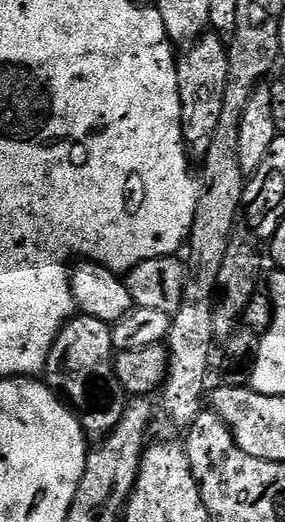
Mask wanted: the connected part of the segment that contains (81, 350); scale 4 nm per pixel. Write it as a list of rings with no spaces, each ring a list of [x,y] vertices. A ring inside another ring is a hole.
[[[78,313],[65,323],[63,329],[57,334],[57,339],[53,342],[53,354],[65,357],[65,390],[69,393],[67,402],[81,420],[81,428],[86,435],[97,437],[97,440],[104,439],[115,428],[119,422],[119,416],[125,411],[127,401],[121,386],[117,383],[117,378],[113,374],[113,360],[115,351],[113,348],[113,328],[112,325],[103,320],[95,320],[95,316],[87,316]]]

